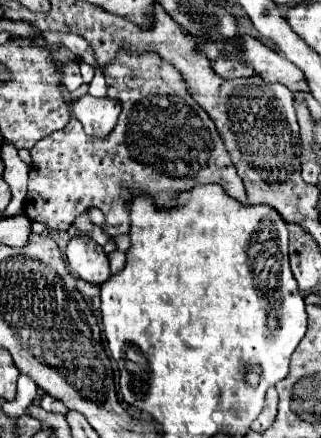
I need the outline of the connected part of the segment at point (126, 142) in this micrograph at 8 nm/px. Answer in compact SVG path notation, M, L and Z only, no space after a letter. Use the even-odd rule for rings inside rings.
M119 51L117 57L105 65L103 73L107 79L109 97L119 99L123 105L119 123L105 139L93 139L85 135L80 121L69 121L67 127L41 139L41 143L31 149L33 167L29 173L29 191L25 197L25 215L31 221L45 223L47 227L57 231L67 231L81 213L89 213L95 207L105 215L103 231L109 237L115 237L121 233L129 233L129 227L123 225L123 213L129 211L127 205L139 193L153 197L155 207L171 209L179 205L179 193L205 183L217 183L227 191L229 197L233 197L241 205L249 205L241 177L223 179L225 171L235 169L233 161L225 151L215 123L209 119L209 115L205 115L201 107L197 107L193 97L187 93L181 73L171 63L165 63L157 53L147 53L147 59L143 61L143 55L129 55L125 51ZM147 97L163 97L167 101L141 101Z

